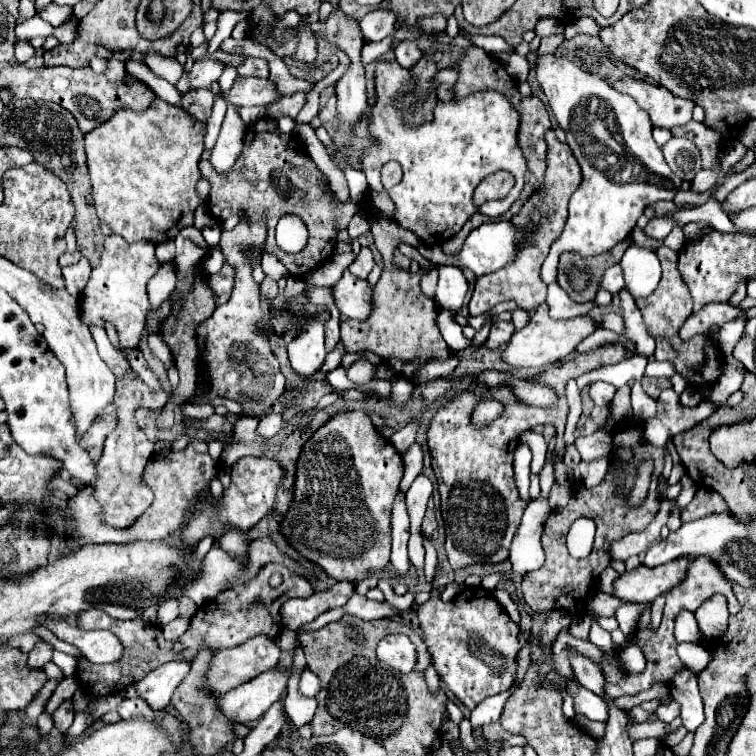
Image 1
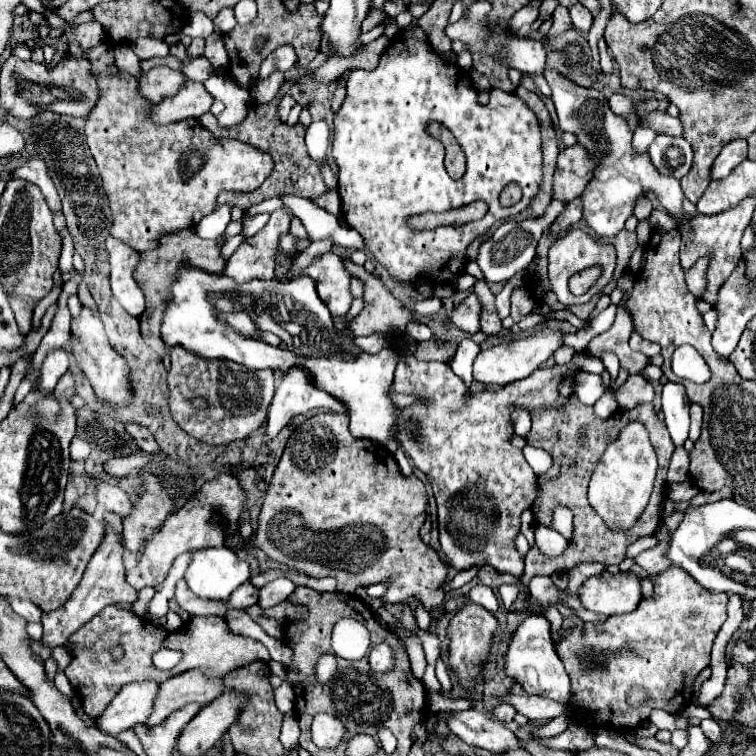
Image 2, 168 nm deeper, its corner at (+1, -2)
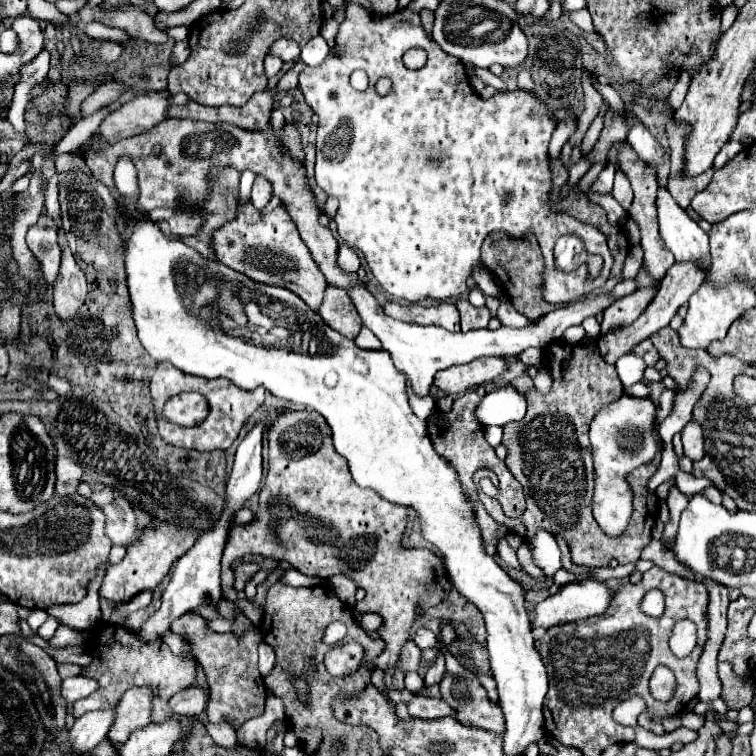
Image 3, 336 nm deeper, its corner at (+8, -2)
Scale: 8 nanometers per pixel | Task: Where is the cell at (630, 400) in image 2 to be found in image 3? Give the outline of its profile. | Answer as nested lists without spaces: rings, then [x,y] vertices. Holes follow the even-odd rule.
[[[622,394],[616,402],[604,406],[596,414],[596,420],[592,420],[590,424],[592,456],[596,462],[596,486],[594,486],[592,510],[594,510],[594,520],[608,536],[622,534],[632,514],[632,492],[626,482],[626,474],[642,464],[650,464],[656,458],[656,454],[662,450],[662,440],[658,438],[656,411],[657,406],[650,398],[634,398]]]

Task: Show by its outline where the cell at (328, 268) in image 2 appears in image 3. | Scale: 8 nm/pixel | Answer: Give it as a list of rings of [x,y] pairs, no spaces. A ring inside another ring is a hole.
[[[238,198],[238,210],[236,210],[234,220],[212,234],[212,250],[214,250],[214,256],[216,256],[218,262],[222,262],[224,266],[230,266],[232,270],[236,270],[244,276],[248,276],[250,280],[260,282],[260,284],[288,288],[296,296],[300,296],[312,310],[320,308],[322,296],[324,296],[324,290],[326,290],[326,278],[320,272],[320,268],[316,266],[316,262],[312,260],[308,246],[298,236],[296,224],[292,222],[292,218],[288,216],[288,212],[282,206],[270,210],[270,212],[264,212],[264,210],[256,210],[252,206],[252,202],[240,204],[240,198]]]

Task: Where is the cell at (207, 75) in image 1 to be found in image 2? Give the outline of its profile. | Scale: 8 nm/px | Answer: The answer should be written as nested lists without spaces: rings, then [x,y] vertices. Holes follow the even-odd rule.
[[[157,66],[157,68],[151,68],[149,72],[143,74],[141,94],[145,98],[149,98],[151,102],[161,102],[163,98],[175,96],[183,88],[183,82],[187,82],[187,80],[189,78],[181,70]]]

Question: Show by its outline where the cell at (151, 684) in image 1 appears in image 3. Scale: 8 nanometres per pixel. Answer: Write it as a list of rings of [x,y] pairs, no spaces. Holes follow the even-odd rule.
[[[112,708],[88,712],[82,718],[78,718],[74,722],[74,726],[70,728],[70,742],[72,742],[70,754],[90,752],[102,740],[106,740],[106,734],[108,734],[108,730],[112,726],[112,718],[114,718]]]

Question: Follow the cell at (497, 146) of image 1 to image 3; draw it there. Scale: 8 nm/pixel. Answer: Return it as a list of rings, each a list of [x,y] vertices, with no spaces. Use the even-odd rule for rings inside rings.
[[[350,2],[348,4],[348,18],[344,20],[344,24],[340,24],[340,30],[336,34],[336,46],[330,50],[328,58],[316,66],[316,68],[304,68],[300,72],[300,90],[304,94],[304,100],[306,104],[314,110],[314,114],[320,118],[318,122],[318,136],[316,136],[316,184],[326,192],[326,194],[334,194],[340,202],[338,210],[336,210],[336,216],[334,216],[334,222],[338,226],[338,234],[340,238],[350,246],[350,248],[356,248],[364,254],[368,266],[370,266],[370,272],[374,274],[374,278],[380,282],[380,286],[392,294],[392,296],[398,296],[406,302],[418,302],[418,300],[426,300],[426,298],[432,298],[432,300],[454,300],[454,298],[460,298],[462,294],[468,292],[468,286],[466,286],[466,280],[468,276],[472,274],[474,268],[480,268],[482,262],[480,262],[480,246],[482,246],[482,240],[486,236],[490,236],[492,232],[504,232],[508,238],[526,238],[528,234],[534,234],[538,244],[540,244],[540,250],[542,250],[542,256],[546,260],[546,274],[544,274],[544,298],[552,304],[570,304],[570,302],[576,302],[592,292],[598,292],[608,274],[610,274],[610,268],[612,268],[612,254],[606,246],[606,236],[594,228],[592,224],[586,224],[586,222],[580,222],[576,218],[572,218],[570,214],[566,212],[554,212],[552,206],[550,206],[550,192],[552,192],[552,178],[550,178],[550,162],[548,162],[548,142],[550,142],[550,134],[554,132],[556,128],[556,118],[554,118],[554,112],[532,92],[526,92],[526,90],[514,90],[514,92],[506,92],[506,94],[494,94],[490,100],[482,100],[470,86],[470,78],[466,74],[466,68],[464,64],[458,60],[458,58],[452,58],[448,54],[444,54],[440,50],[440,46],[436,46],[436,42],[430,40],[430,36],[424,32],[422,28],[422,22],[420,22],[420,16],[416,12],[410,12],[408,8],[404,10],[398,10],[396,14],[390,14],[390,16],[370,16],[360,4],[354,4]],[[410,48],[424,48],[428,52],[428,62],[422,70],[408,70],[404,64],[402,64],[402,54]],[[354,70],[364,70],[370,78],[370,84],[364,92],[358,92],[350,86],[350,74]],[[380,76],[388,76],[392,80],[392,90],[388,92],[388,96],[378,96],[376,90],[374,90],[374,84]],[[562,234],[576,234],[578,238],[584,240],[586,244],[586,250],[588,254],[598,254],[602,256],[604,260],[604,268],[600,272],[598,278],[594,280],[588,280],[588,264],[582,264],[578,270],[574,272],[562,272],[558,268],[552,266],[552,248],[554,248],[554,242],[562,236]]]

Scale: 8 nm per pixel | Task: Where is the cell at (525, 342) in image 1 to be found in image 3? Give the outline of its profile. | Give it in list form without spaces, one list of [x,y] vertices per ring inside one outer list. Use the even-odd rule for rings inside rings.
[[[476,358],[468,364],[450,366],[446,370],[440,370],[434,378],[434,386],[442,394],[458,396],[474,386],[490,384],[504,370],[506,370],[506,362],[502,358]]]

